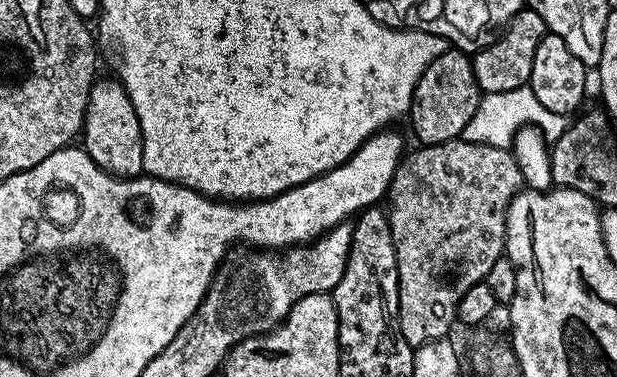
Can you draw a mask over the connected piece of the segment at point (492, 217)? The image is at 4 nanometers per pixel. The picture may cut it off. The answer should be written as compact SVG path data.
M464 139L449 140L439 144L422 144L415 152L407 151L398 164L396 174L390 183L388 193L388 215L390 217L390 229L392 230L392 242L396 250L396 262L398 263L398 321L404 338L413 349L420 348L437 340L445 340L451 335L450 327L455 327L458 315L458 303L464 298L465 292L472 290L472 286L485 281L488 270L499 260L506 251L506 219L508 218L508 206L512 198L523 191L524 181L522 171L516 162L513 151L510 148L497 148L487 144L477 144Z

